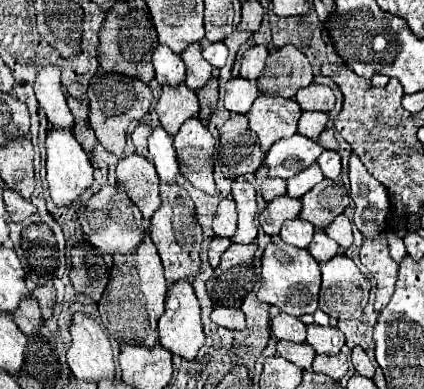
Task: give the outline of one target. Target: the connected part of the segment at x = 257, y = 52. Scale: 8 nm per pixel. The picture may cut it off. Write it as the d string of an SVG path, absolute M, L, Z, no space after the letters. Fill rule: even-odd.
M251 46L243 52L243 58L241 58L241 70L239 70L239 76L241 78L247 78L247 80L255 80L263 66L265 66L265 60L267 60L267 48L265 46Z

